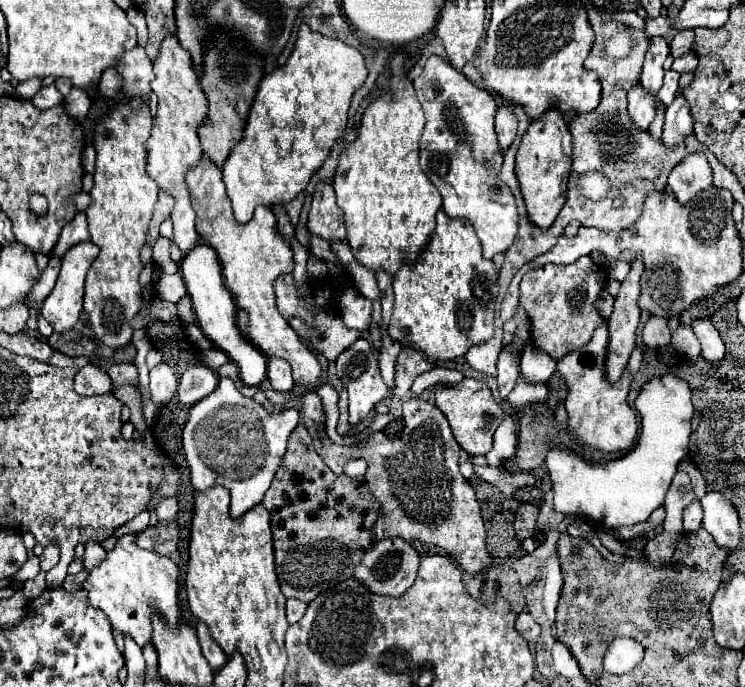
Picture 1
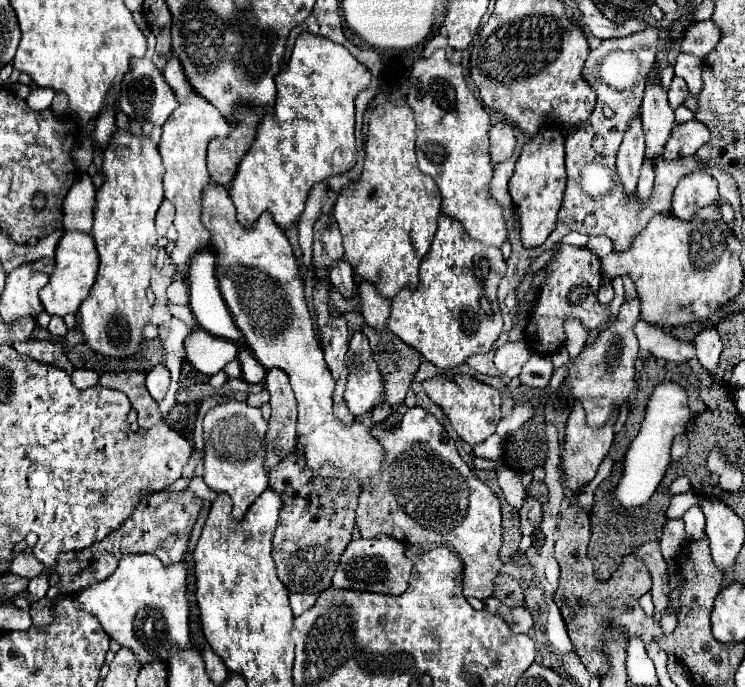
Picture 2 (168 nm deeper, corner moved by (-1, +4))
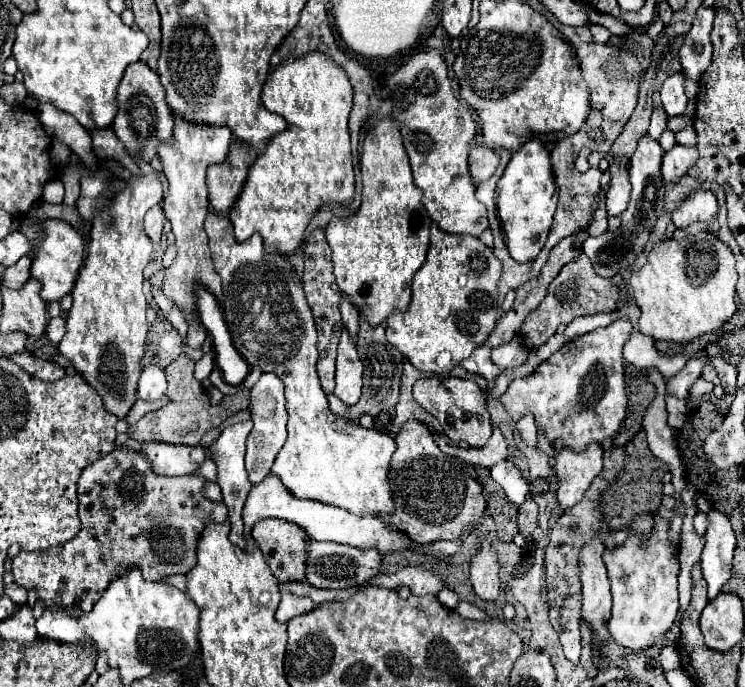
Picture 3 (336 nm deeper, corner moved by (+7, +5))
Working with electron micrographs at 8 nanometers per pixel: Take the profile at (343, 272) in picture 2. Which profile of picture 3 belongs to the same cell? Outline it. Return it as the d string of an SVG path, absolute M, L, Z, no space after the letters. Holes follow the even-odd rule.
M345 295L341 299L341 315L343 315L345 329L349 331L349 335L353 337L353 341L357 341L357 333L359 333L359 311L349 303L349 299Z

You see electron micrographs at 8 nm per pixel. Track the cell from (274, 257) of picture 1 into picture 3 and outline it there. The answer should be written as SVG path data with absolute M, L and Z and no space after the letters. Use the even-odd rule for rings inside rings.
M209 211L205 221L205 231L209 235L209 249L213 255L215 271L221 275L223 281L223 315L233 337L235 349L243 355L249 365L257 365L261 371L275 373L285 385L285 401L287 401L287 431L289 437L279 451L271 473L281 479L281 483L299 499L313 499L327 505L335 505L363 515L391 515L395 511L393 501L393 487L389 483L389 465L391 455L395 453L395 439L387 433L379 433L375 429L363 429L361 425L339 419L329 411L327 397L319 387L317 379L317 327L311 315L311 309L305 299L303 285L293 273L291 263L283 255L265 255L263 253L263 239L255 233L251 239L237 243L233 237L233 225L227 217Z

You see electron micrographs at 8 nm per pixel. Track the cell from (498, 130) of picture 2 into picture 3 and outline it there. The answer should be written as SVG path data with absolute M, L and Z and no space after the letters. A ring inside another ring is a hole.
M475 143L469 153L469 175L475 185L487 181L499 165L499 155L495 151L487 151L481 143Z

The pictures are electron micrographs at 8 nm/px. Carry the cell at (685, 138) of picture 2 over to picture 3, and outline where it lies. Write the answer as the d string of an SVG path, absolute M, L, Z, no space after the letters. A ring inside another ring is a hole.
M675 145L671 151L665 153L663 157L663 179L667 183L675 183L679 181L683 175L687 175L687 171L695 165L699 153L695 147L683 147L683 145Z

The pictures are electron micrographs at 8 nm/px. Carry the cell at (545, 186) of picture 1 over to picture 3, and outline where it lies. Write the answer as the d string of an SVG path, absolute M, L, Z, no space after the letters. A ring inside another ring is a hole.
M531 139L513 153L501 179L497 181L497 213L509 255L519 261L531 261L545 245L553 213L557 207L557 185L553 179L551 157L543 141Z

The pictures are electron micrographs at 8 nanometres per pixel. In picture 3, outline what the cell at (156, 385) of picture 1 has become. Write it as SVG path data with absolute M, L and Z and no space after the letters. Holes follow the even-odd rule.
M147 365L141 373L139 379L139 399L143 401L157 401L165 395L167 389L167 381L165 381L165 371L157 365Z

